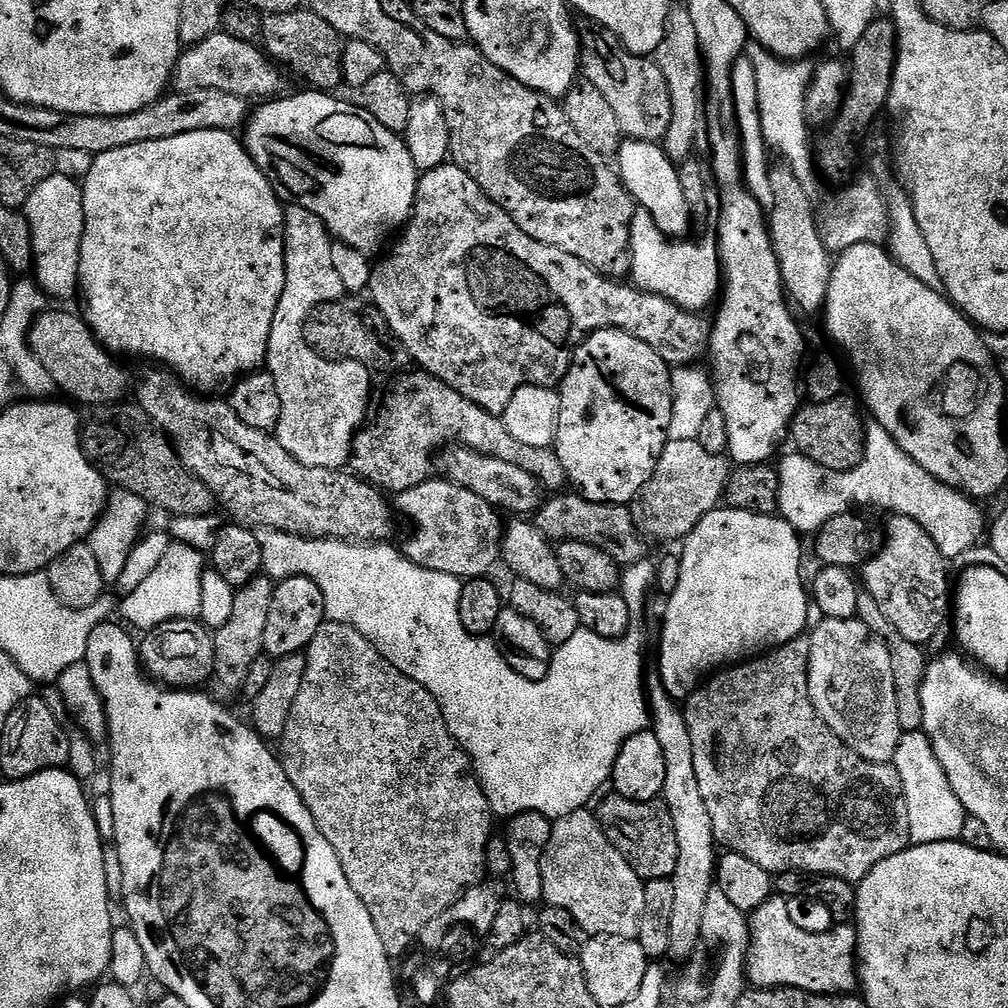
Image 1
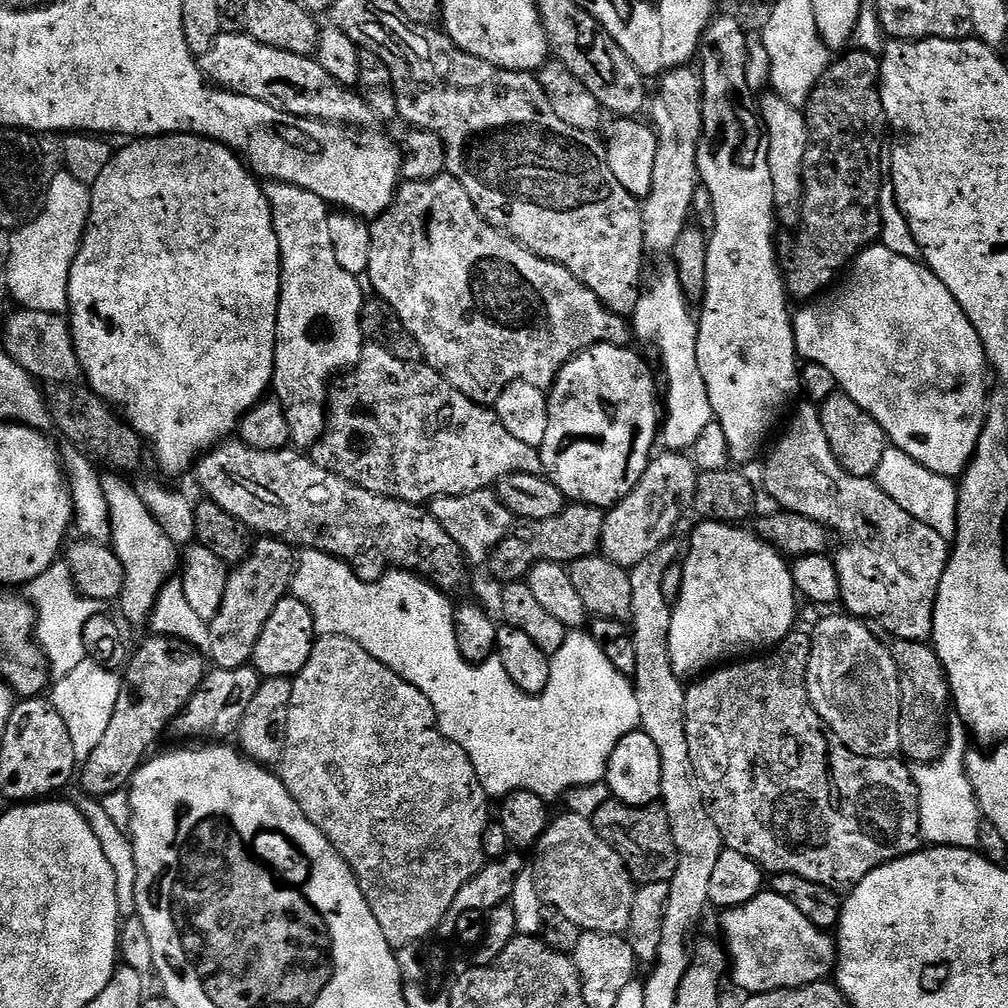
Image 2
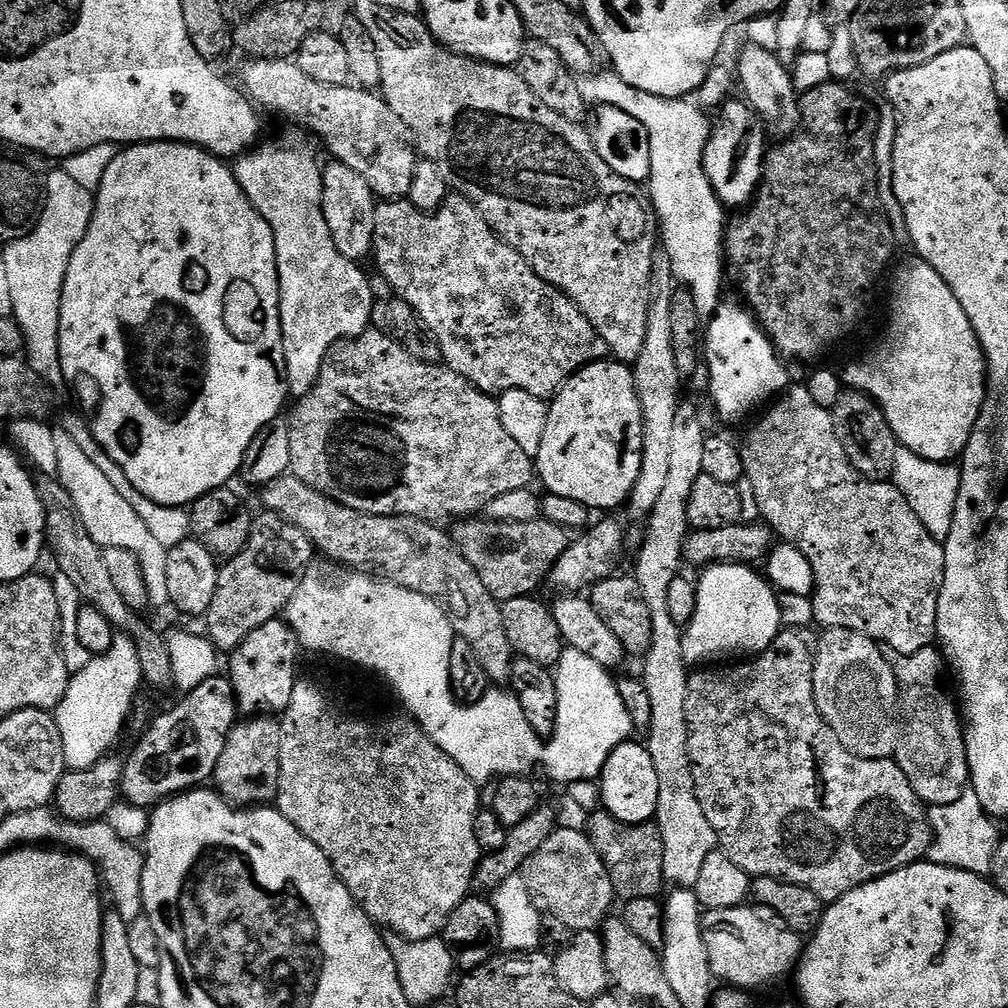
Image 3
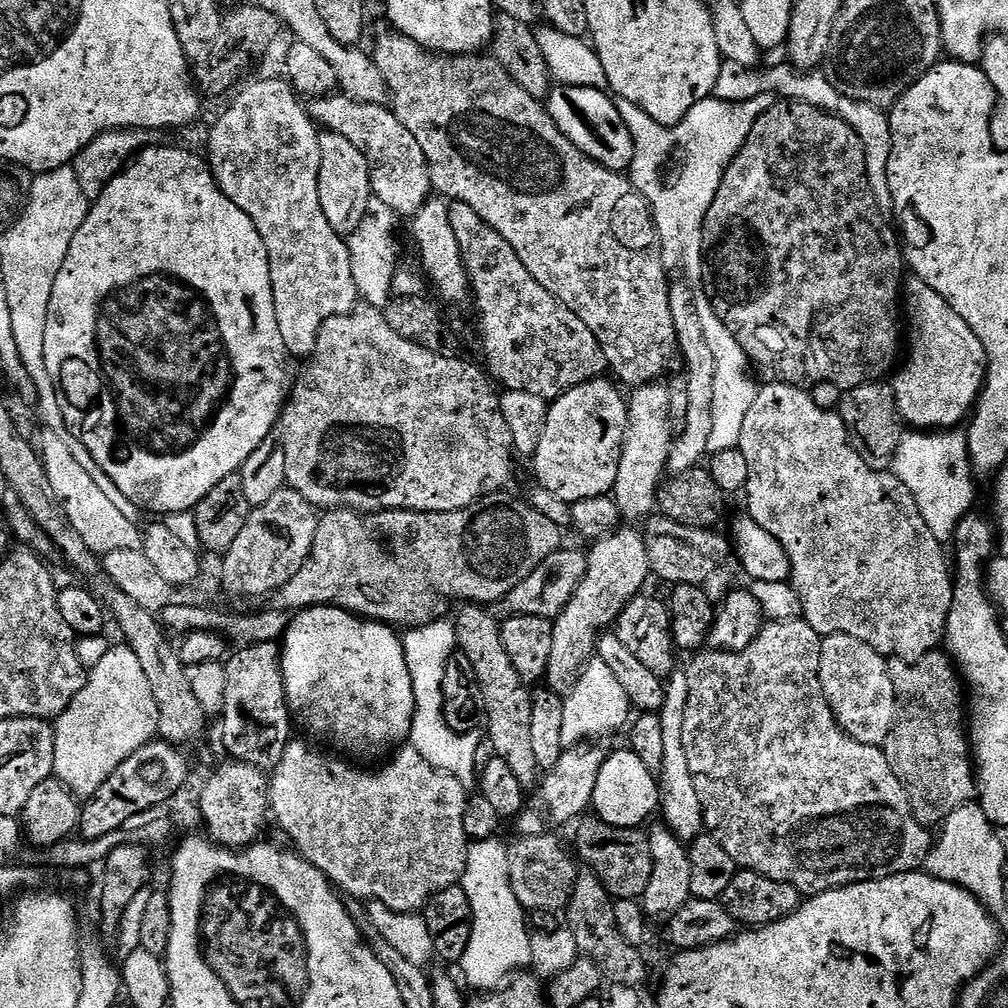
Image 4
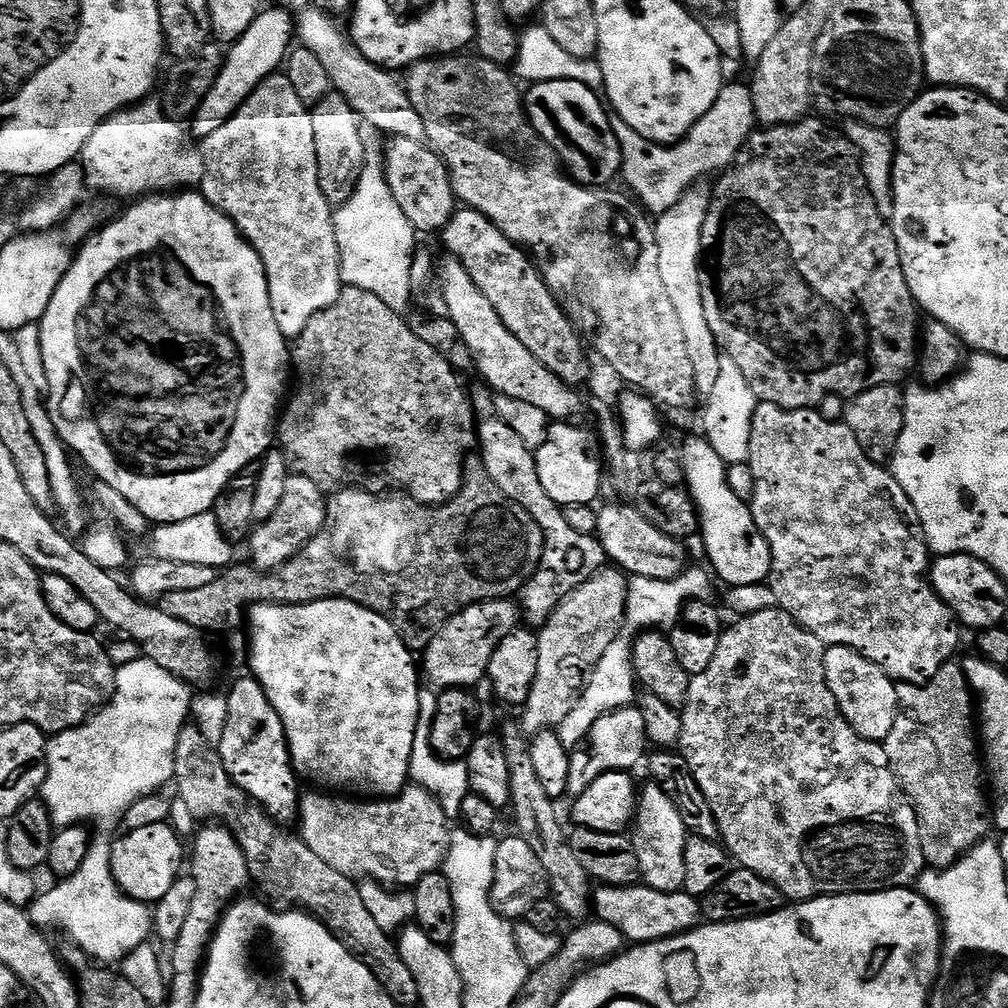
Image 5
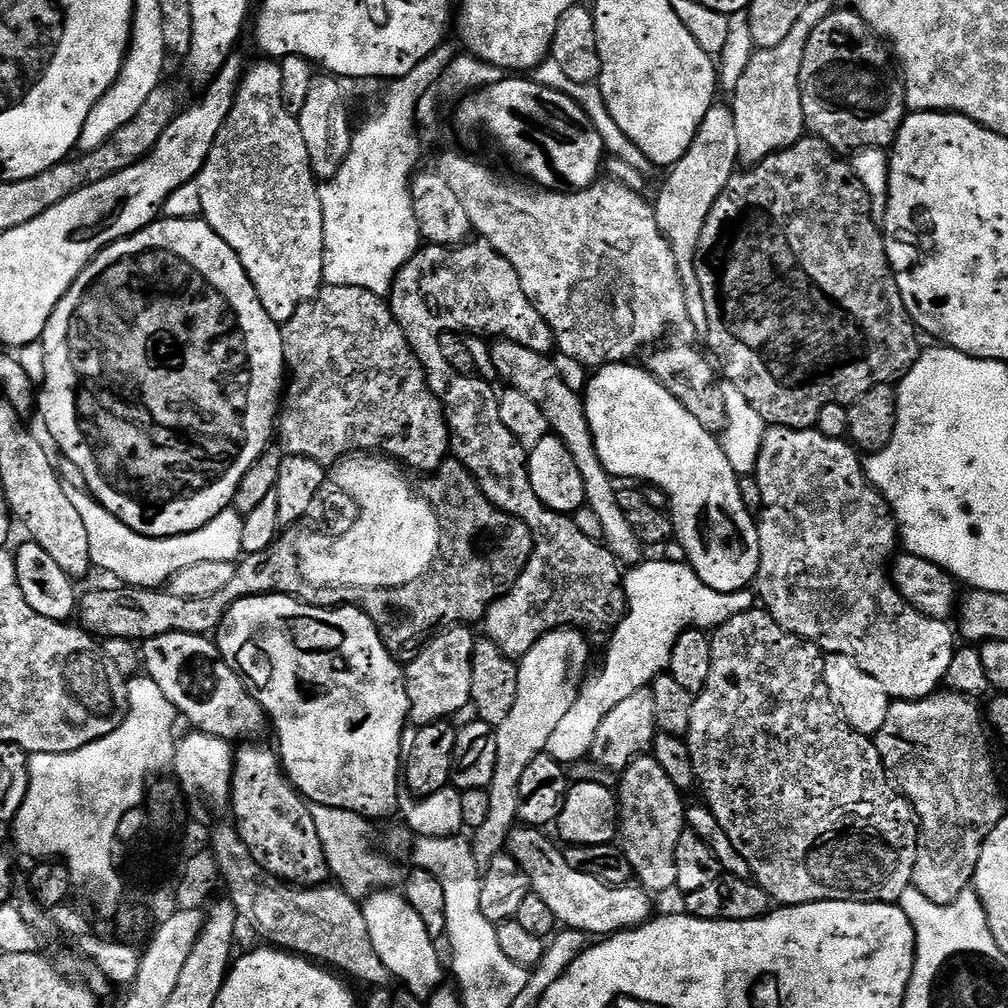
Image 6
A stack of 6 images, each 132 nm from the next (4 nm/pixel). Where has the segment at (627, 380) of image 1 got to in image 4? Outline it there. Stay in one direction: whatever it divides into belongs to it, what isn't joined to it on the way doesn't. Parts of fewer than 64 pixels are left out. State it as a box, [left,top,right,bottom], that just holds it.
[534,380,628,504]

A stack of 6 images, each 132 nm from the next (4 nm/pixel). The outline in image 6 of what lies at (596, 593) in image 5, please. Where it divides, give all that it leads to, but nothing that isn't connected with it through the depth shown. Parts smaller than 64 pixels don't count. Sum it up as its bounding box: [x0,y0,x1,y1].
[470,628,589,866]

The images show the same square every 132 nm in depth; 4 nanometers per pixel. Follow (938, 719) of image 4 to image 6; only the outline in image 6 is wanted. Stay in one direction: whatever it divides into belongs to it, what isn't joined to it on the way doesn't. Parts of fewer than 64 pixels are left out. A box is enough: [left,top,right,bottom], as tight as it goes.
[874,690,1006,904]

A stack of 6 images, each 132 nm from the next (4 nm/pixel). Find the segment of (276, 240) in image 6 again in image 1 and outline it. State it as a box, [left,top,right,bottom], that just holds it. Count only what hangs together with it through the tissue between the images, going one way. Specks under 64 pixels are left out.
[266,204,373,469]

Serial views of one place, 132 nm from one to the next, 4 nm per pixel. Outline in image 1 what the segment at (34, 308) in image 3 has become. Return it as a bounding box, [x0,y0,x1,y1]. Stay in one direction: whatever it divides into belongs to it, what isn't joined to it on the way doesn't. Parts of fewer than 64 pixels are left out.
[22,176,84,301]

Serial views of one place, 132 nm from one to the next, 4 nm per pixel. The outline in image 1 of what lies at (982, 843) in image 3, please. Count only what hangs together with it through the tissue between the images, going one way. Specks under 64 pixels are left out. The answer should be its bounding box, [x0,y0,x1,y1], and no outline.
[894,732,966,844]

